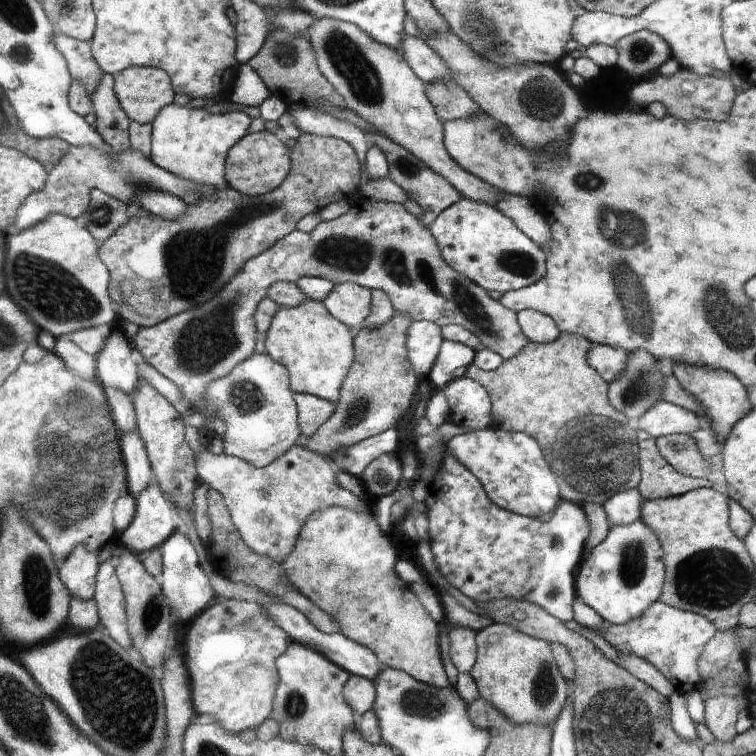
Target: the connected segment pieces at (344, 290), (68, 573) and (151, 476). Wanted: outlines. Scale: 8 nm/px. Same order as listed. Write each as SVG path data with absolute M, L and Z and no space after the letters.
M335 283L322 303L353 332L358 332L372 313L371 290L354 283Z
M84 545L76 546L70 556L62 560L60 576L73 597L92 599L95 593L96 573L100 568L98 556L102 547L87 549Z
M135 426L124 433L122 453L127 468L128 493L132 493L137 498L140 492L155 480L155 472L138 427Z

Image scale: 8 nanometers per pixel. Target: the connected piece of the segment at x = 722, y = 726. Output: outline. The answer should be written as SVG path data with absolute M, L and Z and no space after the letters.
M707 697L703 701L704 720L710 732L719 741L731 741L737 735L736 721L738 714L746 709L747 701L742 697Z

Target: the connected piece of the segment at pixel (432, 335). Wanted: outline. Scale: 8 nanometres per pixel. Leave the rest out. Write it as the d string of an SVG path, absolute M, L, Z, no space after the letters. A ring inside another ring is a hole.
M414 321L406 333L407 355L414 372L428 378L444 342L442 327L430 321Z

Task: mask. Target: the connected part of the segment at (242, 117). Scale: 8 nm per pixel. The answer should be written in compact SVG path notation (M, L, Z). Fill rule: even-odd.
M171 102L160 110L151 132L151 161L161 169L167 170L180 178L185 178L198 185L207 185L214 189L224 189L227 184L227 158L232 146L242 136L246 137L250 116L234 111L226 116L210 116L202 107L178 105ZM210 118L214 118L210 126ZM214 130L214 134L210 134Z

